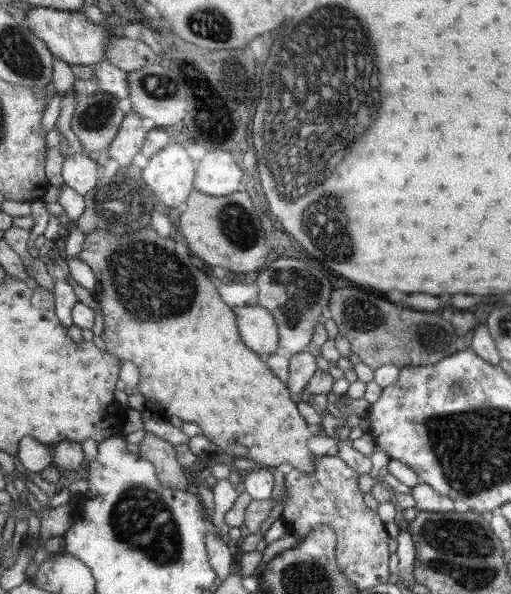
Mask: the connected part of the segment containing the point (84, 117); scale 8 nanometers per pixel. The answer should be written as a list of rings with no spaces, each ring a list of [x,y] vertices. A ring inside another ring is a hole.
[[[105,91],[81,96],[72,117],[72,131],[83,150],[94,156],[106,151],[122,127],[124,112],[118,108],[118,98]]]

